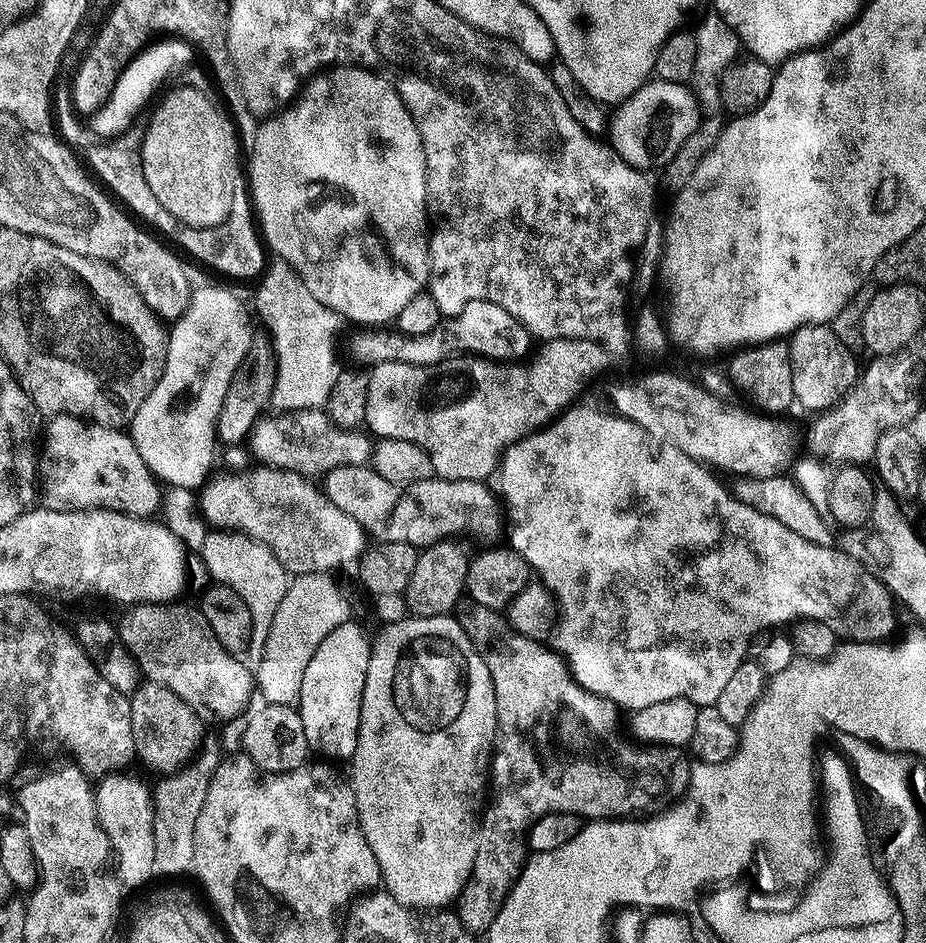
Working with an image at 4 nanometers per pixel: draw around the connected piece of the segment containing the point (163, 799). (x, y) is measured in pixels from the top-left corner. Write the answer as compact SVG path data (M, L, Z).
M181 770L165 775L151 789L152 805L154 806L154 866L159 875L180 876L183 872L191 873L194 862L194 830L198 826L198 814L202 814L202 802L206 802L208 780L195 780L191 771Z

